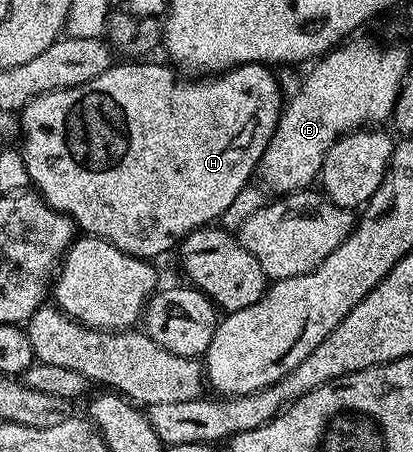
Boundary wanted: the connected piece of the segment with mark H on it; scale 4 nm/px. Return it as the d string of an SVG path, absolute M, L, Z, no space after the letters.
M152 62L113 63L112 68L106 70L106 74L98 74L98 78L90 82L34 98L18 116L20 132L24 135L24 168L32 179L31 187L52 209L70 217L81 233L97 236L100 240L110 242L118 250L141 258L160 256L171 248L173 251L185 236L219 221L216 219L223 212L231 210L232 203L247 186L248 179L259 169L266 146L276 133L282 111L280 81L277 73L267 64L240 64L219 74L189 78L167 63L164 63L165 65L148 63Z

